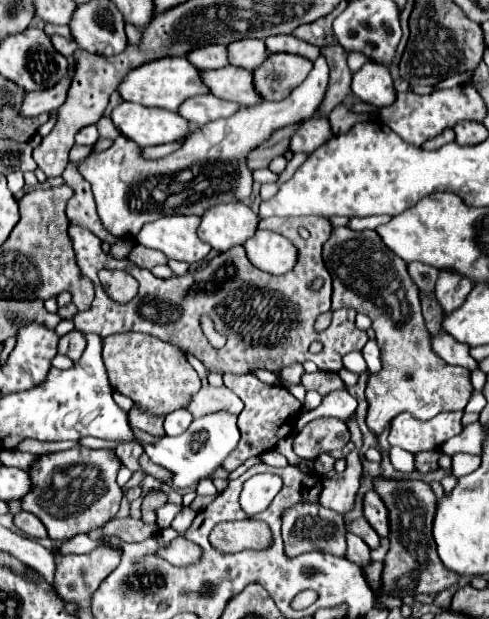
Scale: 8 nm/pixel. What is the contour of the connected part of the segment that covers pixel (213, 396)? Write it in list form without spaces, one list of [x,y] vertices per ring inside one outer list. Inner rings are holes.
[[[202,383],[200,391],[194,393],[194,399],[190,399],[190,405],[186,405],[186,411],[190,411],[194,417],[202,417],[218,409],[226,409],[238,415],[242,411],[242,401],[226,387],[212,387],[210,383]]]

